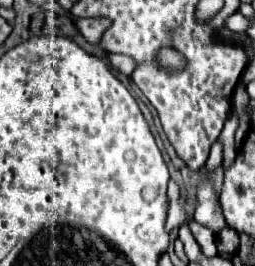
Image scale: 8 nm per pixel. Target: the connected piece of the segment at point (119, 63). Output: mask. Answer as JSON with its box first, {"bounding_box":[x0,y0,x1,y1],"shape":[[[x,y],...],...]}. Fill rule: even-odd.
{"bounding_box":[109,54,137,76],"shape":[[[111,54],[111,56],[109,56],[109,60],[111,60],[111,64],[113,64],[119,72],[123,72],[125,76],[131,76],[133,68],[137,66],[137,64],[135,64],[135,60],[131,60],[129,56],[121,56],[121,54]]]}

